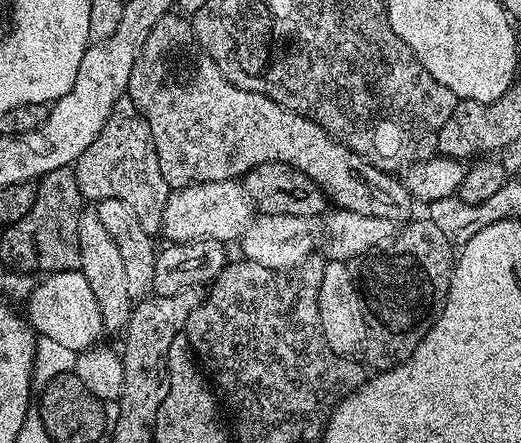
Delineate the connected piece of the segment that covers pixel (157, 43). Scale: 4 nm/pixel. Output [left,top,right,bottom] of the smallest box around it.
[126,16,414,223]

